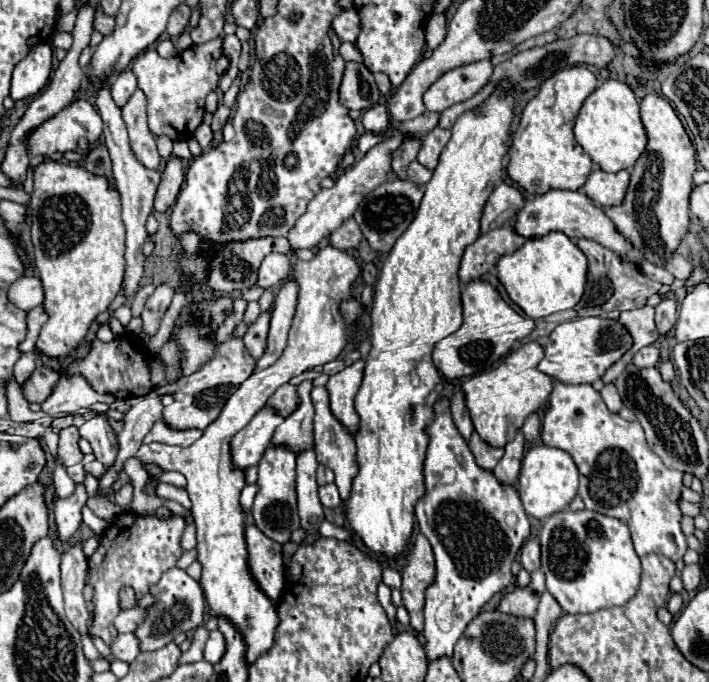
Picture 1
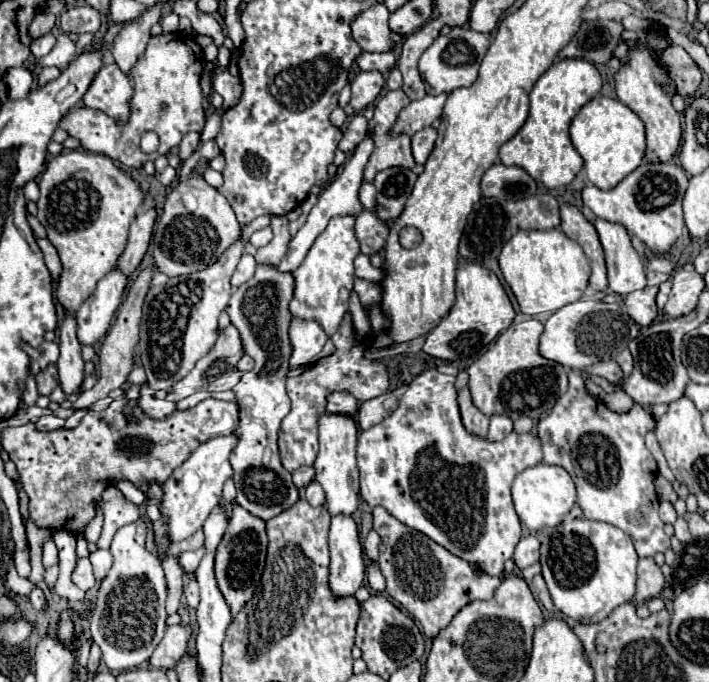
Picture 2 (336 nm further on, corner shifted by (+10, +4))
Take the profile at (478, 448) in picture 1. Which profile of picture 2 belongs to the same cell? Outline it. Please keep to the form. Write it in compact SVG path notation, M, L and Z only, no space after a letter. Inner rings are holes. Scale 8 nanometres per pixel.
M462 388L462 390L458 392L458 406L460 406L460 414L462 414L464 428L466 428L470 434L474 434L474 436L486 438L486 436L488 436L488 418L472 404L468 388Z

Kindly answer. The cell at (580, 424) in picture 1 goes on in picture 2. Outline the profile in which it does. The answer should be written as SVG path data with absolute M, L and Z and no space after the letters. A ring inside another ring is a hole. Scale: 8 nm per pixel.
M578 368L568 372L568 380L566 394L562 394L552 412L536 424L544 462L566 468L576 484L578 506L588 520L608 522L624 530L632 538L640 558L666 552L670 538L664 534L664 522L658 516L658 494L654 488L658 468L644 444L646 434L656 430L656 418L640 404L634 404L626 414L608 410L586 392Z

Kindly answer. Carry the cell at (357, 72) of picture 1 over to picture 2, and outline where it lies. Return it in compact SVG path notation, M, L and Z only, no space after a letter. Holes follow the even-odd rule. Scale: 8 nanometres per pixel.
M360 72L352 80L352 98L343 108L346 115L349 117L354 112L364 110L368 104L372 104L380 94L382 86L384 86L384 78L380 72Z

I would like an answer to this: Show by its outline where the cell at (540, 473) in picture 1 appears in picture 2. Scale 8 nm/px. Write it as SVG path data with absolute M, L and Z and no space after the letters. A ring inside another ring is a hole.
M536 464L526 468L514 478L512 498L520 522L530 530L542 530L546 526L552 528L560 524L568 516L568 512L576 504L576 488L570 474L564 468L550 464Z

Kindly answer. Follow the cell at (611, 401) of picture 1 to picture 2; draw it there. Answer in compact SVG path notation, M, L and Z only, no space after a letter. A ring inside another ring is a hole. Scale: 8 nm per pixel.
M622 390L612 392L612 394L606 394L606 398L602 402L610 410L614 410L614 412L628 412L628 408L632 408L632 404L634 404L634 400L626 392L622 392Z

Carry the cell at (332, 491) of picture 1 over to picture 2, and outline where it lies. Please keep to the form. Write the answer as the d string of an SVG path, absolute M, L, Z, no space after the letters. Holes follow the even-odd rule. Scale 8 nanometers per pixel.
M312 480L312 482L306 486L304 496L306 496L306 500L308 500L310 506L322 506L322 504L326 502L326 494L324 494L322 486L320 486L316 480Z

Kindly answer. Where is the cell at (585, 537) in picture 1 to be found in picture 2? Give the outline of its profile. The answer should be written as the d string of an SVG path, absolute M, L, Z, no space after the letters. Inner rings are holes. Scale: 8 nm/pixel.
M568 518L540 534L540 566L554 606L576 622L600 622L614 608L632 600L636 592L638 554L626 532L620 528L588 520Z

